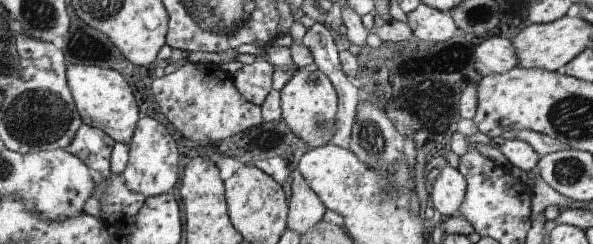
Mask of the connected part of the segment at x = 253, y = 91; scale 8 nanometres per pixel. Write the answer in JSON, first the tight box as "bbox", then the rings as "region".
{"bbox":[234,60,274,105],"region":[[[256,60],[234,72],[237,91],[249,102],[262,105],[271,92],[274,67],[265,60]]]}

